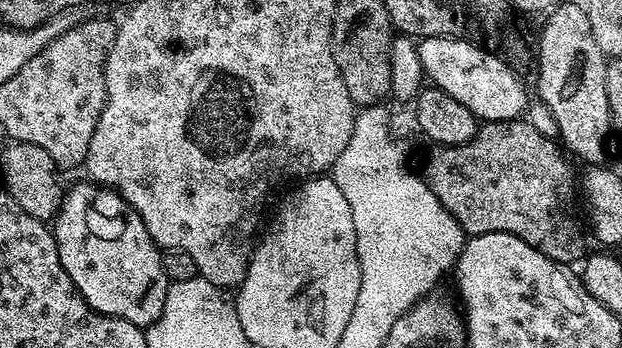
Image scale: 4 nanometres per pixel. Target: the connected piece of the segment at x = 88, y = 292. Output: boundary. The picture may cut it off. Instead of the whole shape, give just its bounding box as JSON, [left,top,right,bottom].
[51,181,171,329]

